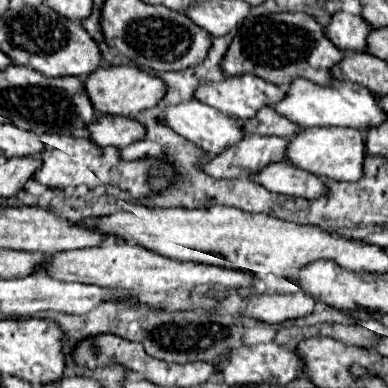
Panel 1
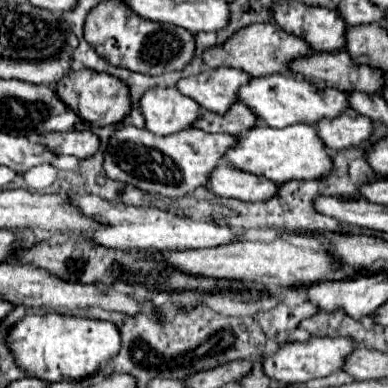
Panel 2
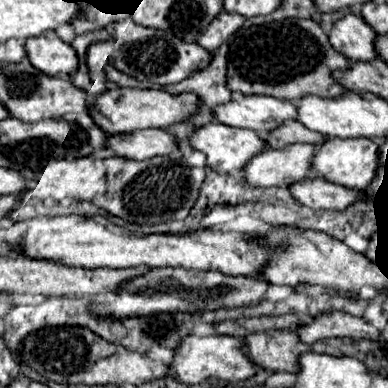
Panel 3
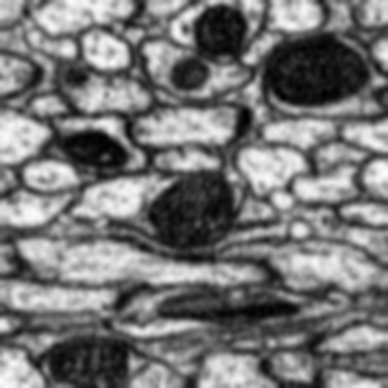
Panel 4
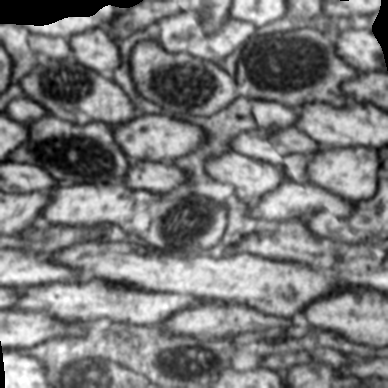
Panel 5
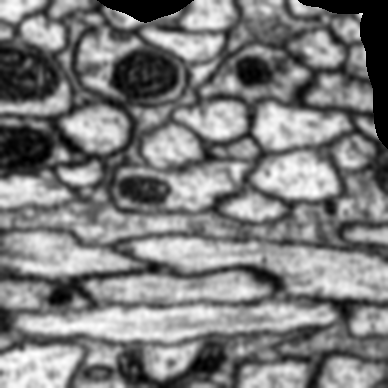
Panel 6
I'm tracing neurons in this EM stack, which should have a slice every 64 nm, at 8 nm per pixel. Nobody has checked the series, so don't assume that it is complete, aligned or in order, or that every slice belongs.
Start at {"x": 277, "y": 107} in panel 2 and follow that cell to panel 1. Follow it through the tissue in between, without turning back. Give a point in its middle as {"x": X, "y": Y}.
{"x": 344, "y": 106}

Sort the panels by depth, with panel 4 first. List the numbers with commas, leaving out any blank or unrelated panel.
4, 3, 5, 1, 6, 2

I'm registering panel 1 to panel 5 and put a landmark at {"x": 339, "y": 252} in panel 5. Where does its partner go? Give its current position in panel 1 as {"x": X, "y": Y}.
{"x": 312, "y": 211}

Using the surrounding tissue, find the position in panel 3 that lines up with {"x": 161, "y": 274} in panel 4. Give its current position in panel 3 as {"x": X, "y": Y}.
{"x": 126, "y": 256}

